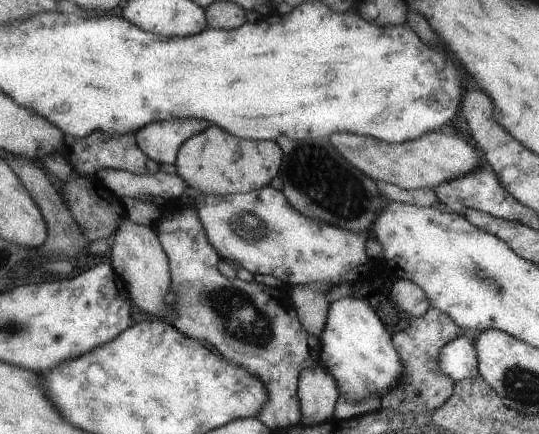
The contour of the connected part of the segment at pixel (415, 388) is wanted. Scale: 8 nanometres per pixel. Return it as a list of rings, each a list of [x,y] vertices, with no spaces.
[[[428,307],[427,312],[419,318],[405,317],[407,328],[393,332],[393,346],[404,362],[404,380],[397,382],[388,393],[381,396],[380,408],[388,408],[399,414],[406,412],[425,414],[440,409],[453,394],[452,378],[437,370],[437,358],[445,344],[464,332],[452,321],[452,318],[449,318],[448,314],[436,308]]]

